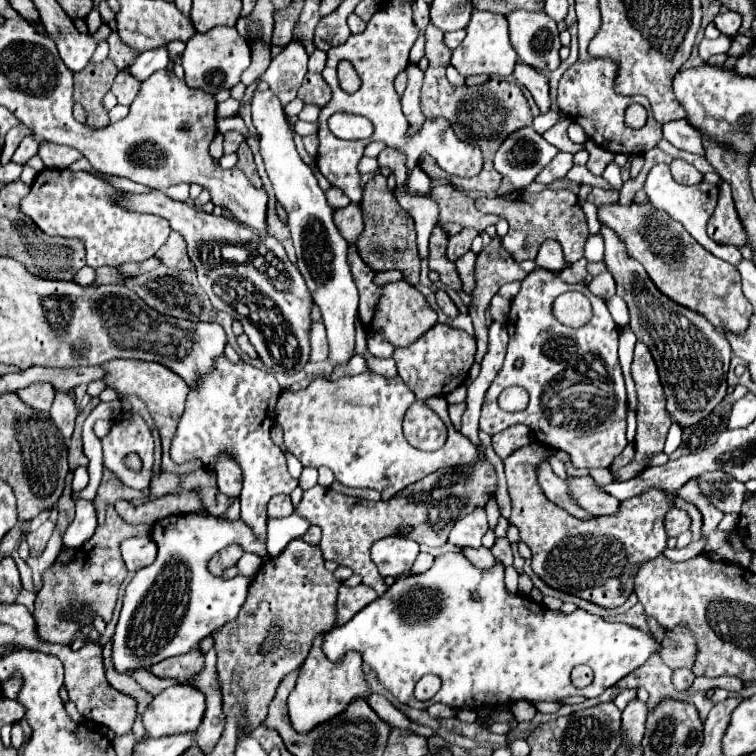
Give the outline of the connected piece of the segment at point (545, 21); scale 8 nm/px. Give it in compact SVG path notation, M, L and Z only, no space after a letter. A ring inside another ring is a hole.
M515 10L507 14L509 34L523 64L535 70L555 70L559 66L559 32L555 20L543 10Z

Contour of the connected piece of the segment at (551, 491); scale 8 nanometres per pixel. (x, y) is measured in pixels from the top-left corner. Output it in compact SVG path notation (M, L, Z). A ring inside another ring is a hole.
M543 462L543 464L539 466L539 484L541 484L541 488L543 488L543 494L545 494L551 502L555 502L557 506L561 506L565 512L569 512L571 516L575 516L575 518L579 518L579 520L589 520L589 518L593 518L589 512L585 512L581 506L575 504L573 496L567 492L565 480L561 480L561 478L557 478L557 476L553 474L549 462Z

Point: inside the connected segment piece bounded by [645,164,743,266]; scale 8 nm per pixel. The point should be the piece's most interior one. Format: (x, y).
(691, 205)

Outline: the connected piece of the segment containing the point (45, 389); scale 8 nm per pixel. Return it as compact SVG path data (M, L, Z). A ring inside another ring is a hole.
M47 382L29 384L27 388L21 388L17 394L27 406L31 406L39 412L49 412L51 402L53 402L53 388Z

